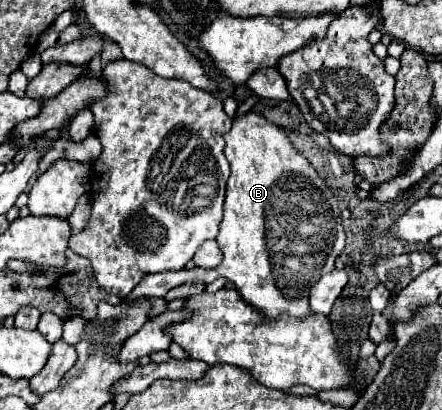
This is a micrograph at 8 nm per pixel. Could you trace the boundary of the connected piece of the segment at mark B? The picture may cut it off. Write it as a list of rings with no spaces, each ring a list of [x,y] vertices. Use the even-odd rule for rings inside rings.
[[[259,113],[235,117],[231,131],[223,139],[231,175],[227,181],[225,215],[217,235],[217,243],[223,249],[221,265],[213,271],[195,267],[191,271],[147,275],[127,299],[135,299],[137,295],[165,297],[169,289],[181,283],[211,283],[221,275],[263,315],[277,317],[287,313],[305,317],[311,311],[309,289],[323,273],[335,269],[335,259],[345,247],[337,199],[325,179],[293,147],[287,131]]]

